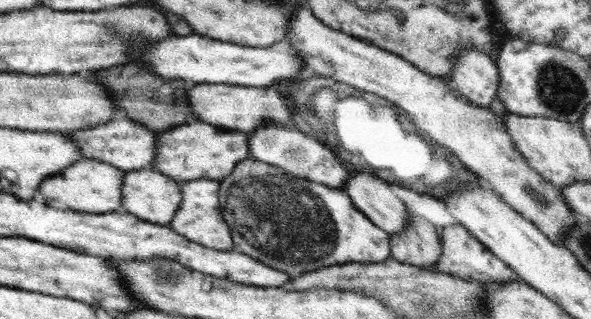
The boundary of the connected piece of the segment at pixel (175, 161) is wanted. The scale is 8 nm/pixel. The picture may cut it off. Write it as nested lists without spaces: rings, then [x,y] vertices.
[[[193,122],[170,128],[156,137],[156,157],[154,163],[146,169],[152,169],[176,178],[178,182],[197,179],[221,180],[234,171],[240,161],[250,158],[248,150],[250,133],[224,130],[208,123]]]

